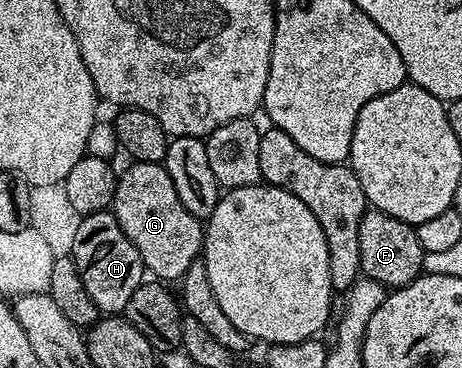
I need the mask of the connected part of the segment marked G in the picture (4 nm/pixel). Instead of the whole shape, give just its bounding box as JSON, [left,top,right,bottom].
[113,161,203,280]

